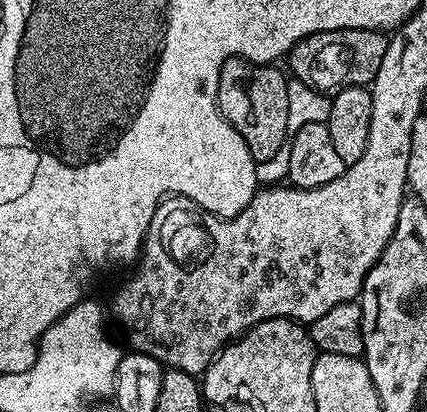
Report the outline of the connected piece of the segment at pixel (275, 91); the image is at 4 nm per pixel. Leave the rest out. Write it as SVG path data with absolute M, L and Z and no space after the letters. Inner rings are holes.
M237 56L226 59L220 70L219 101L223 113L234 119L235 128L242 140L246 140L246 148L250 148L256 163L270 160L274 152L285 149L290 138L286 128L286 116L290 116L289 79L284 78L280 68L276 64L259 66L256 62L247 62L243 56Z

